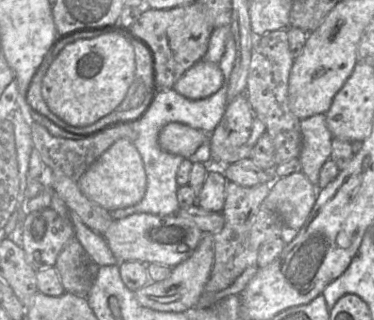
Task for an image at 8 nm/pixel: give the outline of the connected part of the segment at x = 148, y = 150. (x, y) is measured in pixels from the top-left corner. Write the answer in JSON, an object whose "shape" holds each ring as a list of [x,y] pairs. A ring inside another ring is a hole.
{"shape":[[[230,35],[226,41],[225,52],[218,63],[223,73],[223,84],[216,93],[204,99],[191,100],[180,95],[173,88],[159,92],[151,107],[142,115],[140,121],[137,123],[137,138],[133,141],[144,164],[146,173],[145,194],[135,205],[110,210],[109,213],[113,219],[125,218],[135,213],[175,215],[180,209],[176,194],[178,188],[176,174],[179,165],[185,158],[162,150],[158,143],[159,132],[170,122],[180,122],[201,130],[206,134],[212,133],[219,124],[227,106],[228,83],[235,60],[236,45],[234,38]]]}

